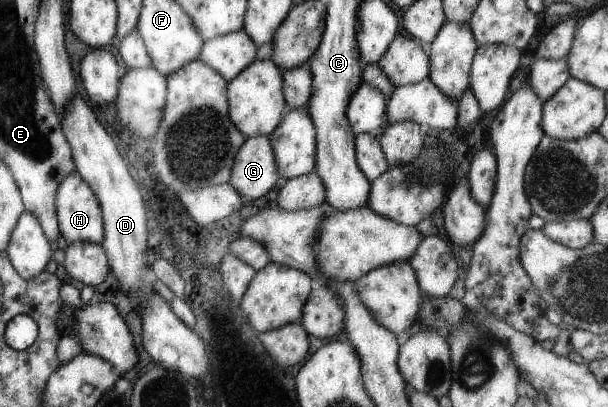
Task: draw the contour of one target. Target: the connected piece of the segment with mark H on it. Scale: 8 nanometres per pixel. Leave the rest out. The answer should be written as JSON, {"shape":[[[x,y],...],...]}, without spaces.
{"shape":[[[72,171],[56,189],[55,211],[57,216],[57,225],[60,235],[64,238],[66,244],[75,241],[84,243],[100,244],[103,239],[103,220],[102,211],[96,196],[85,180],[78,174],[78,171]]]}

